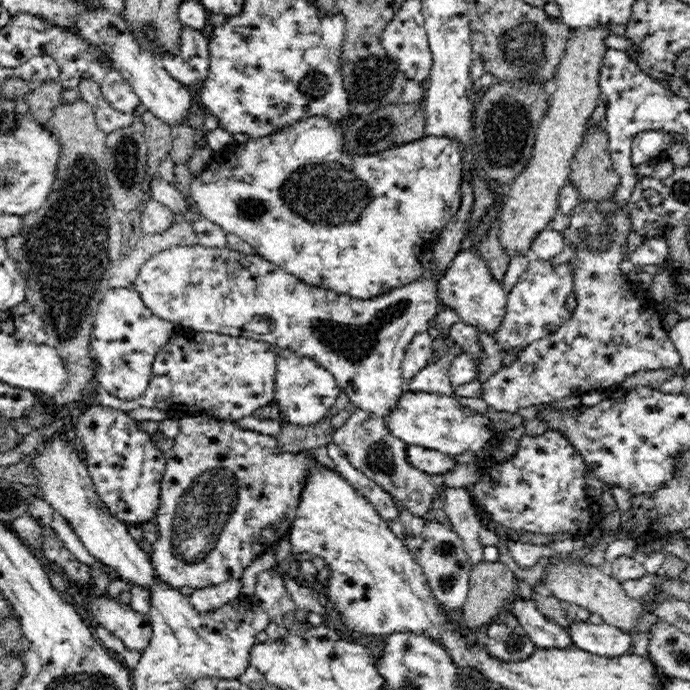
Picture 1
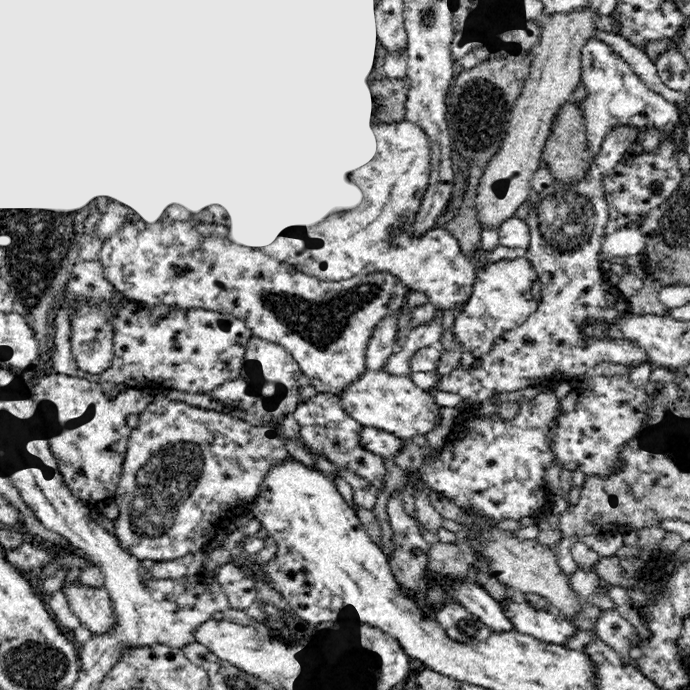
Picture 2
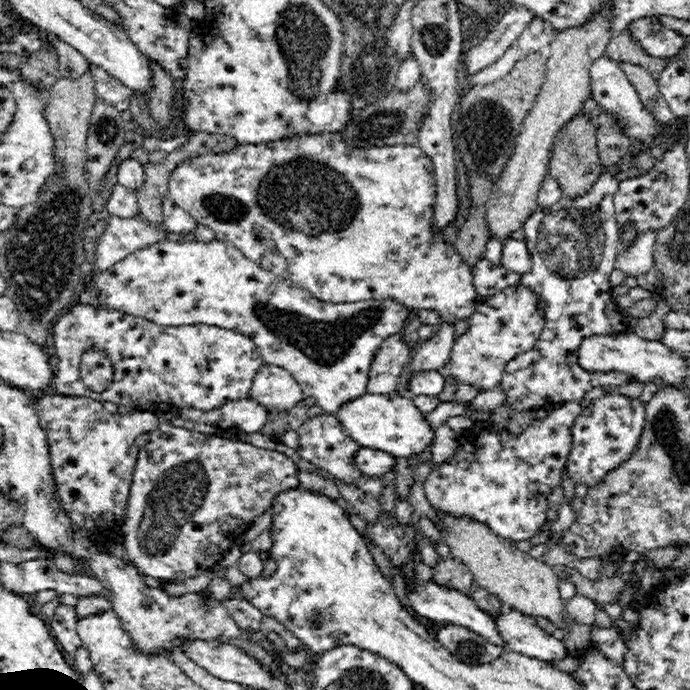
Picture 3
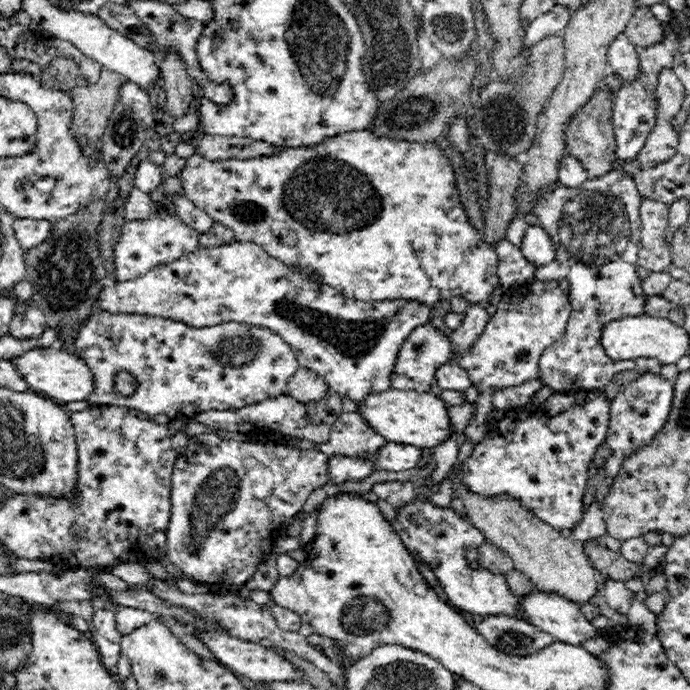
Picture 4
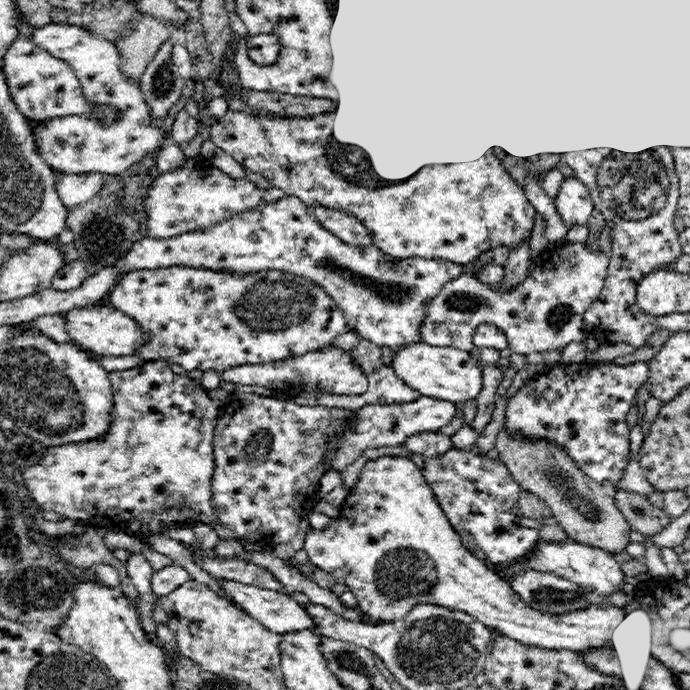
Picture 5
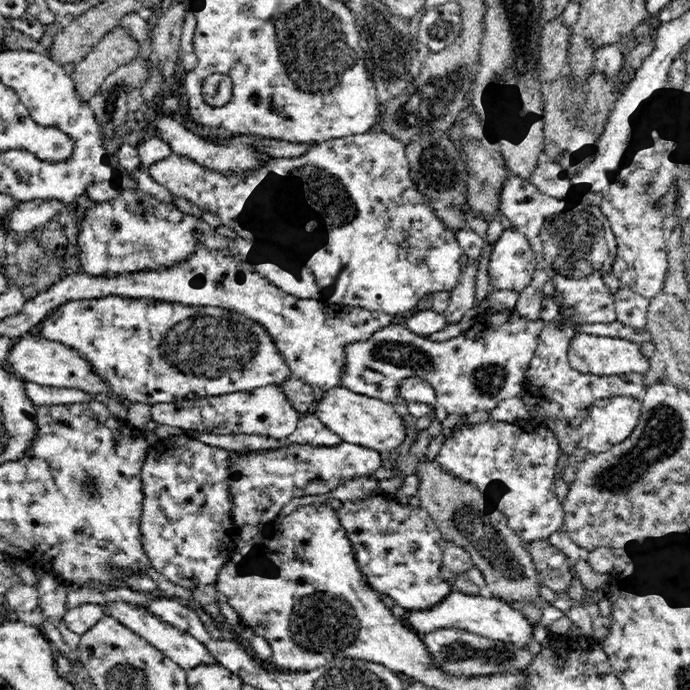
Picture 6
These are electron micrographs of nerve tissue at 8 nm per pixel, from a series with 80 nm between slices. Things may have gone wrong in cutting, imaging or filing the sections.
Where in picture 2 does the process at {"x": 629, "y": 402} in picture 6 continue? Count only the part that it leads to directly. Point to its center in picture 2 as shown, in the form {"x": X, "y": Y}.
{"x": 593, "y": 422}

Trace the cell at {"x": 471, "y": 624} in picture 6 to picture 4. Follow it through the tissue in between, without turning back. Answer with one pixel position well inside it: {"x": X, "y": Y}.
{"x": 553, "y": 614}

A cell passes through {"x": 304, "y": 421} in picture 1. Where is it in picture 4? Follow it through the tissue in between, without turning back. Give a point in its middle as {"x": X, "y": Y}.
{"x": 306, "y": 386}

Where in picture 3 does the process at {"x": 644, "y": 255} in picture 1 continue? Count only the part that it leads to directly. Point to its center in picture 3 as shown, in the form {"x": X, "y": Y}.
{"x": 638, "y": 259}

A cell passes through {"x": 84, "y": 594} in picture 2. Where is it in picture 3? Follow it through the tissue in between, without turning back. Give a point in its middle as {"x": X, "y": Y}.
{"x": 155, "y": 681}

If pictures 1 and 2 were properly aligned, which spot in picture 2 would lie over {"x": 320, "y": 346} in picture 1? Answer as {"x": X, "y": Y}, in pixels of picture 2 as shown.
{"x": 286, "y": 326}

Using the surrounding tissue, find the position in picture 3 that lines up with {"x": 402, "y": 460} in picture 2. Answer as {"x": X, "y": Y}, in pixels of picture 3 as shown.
{"x": 407, "y": 481}

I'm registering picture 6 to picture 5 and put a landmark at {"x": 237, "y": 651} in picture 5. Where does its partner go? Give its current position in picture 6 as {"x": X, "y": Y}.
{"x": 150, "y": 688}

